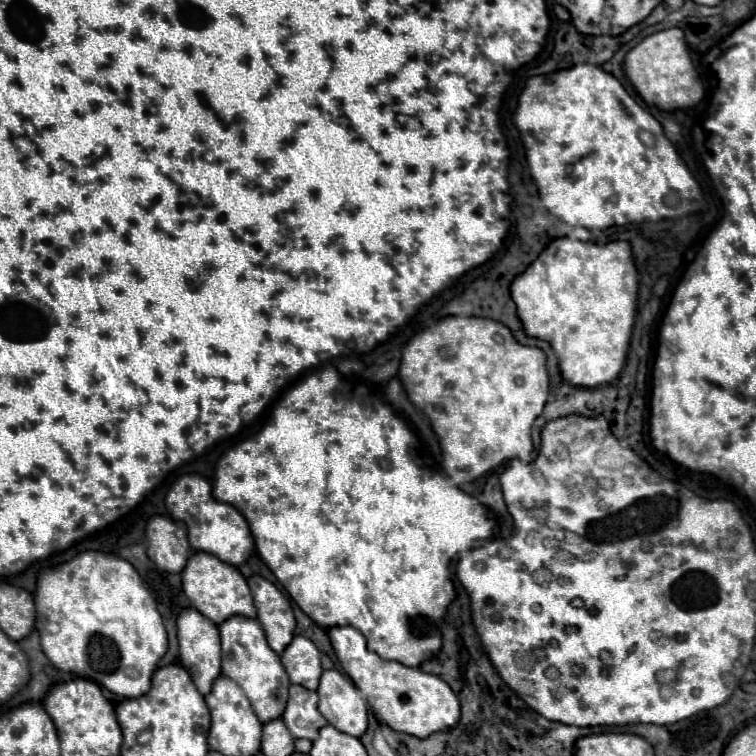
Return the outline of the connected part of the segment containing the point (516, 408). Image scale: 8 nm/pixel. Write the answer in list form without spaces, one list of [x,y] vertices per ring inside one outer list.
[[[443,317],[405,345],[399,379],[413,405],[431,419],[443,451],[443,471],[451,481],[473,481],[499,463],[511,467],[534,461],[531,425],[549,394],[545,353],[519,345],[503,323],[487,317]]]

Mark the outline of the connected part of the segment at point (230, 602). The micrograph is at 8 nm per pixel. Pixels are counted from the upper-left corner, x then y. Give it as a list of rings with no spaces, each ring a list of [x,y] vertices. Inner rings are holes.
[[[195,551],[189,557],[189,563],[185,565],[181,577],[183,577],[183,591],[189,597],[191,605],[197,611],[201,611],[205,617],[209,617],[213,623],[219,625],[231,615],[255,617],[255,605],[245,577],[237,571],[237,567],[223,563],[215,555],[209,555],[205,551]]]

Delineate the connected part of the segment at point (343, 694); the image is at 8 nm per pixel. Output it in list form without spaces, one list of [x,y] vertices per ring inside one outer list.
[[[335,669],[323,671],[319,679],[319,711],[337,729],[361,737],[367,729],[367,703],[347,675]]]

